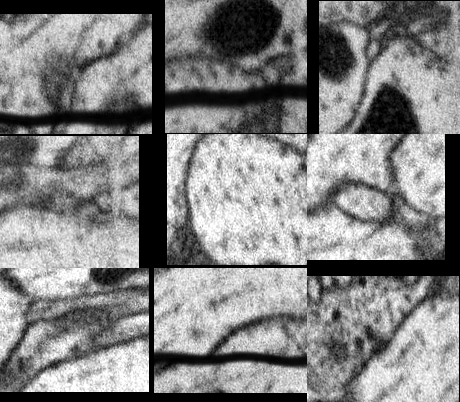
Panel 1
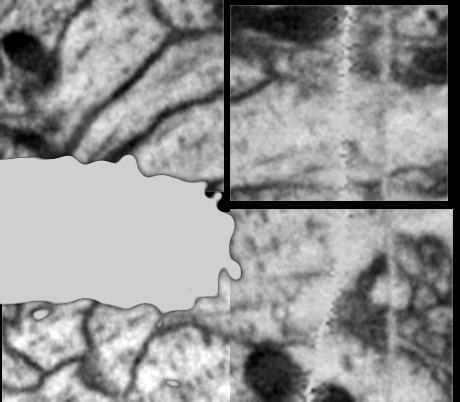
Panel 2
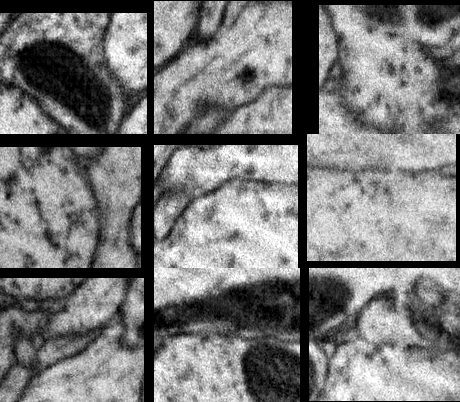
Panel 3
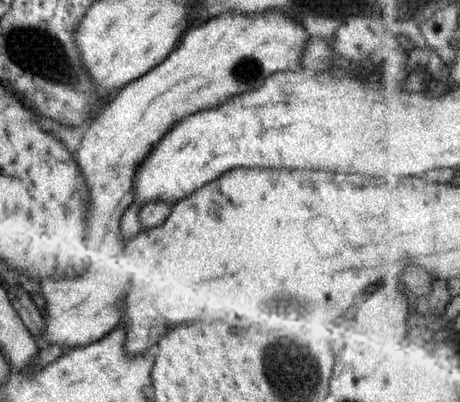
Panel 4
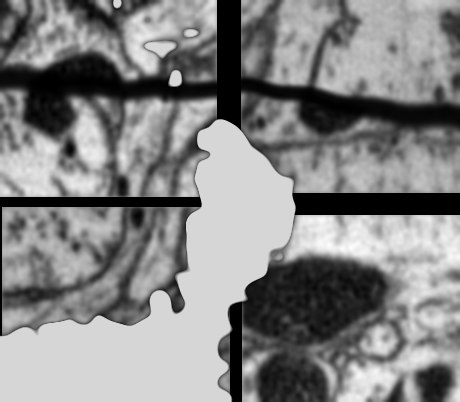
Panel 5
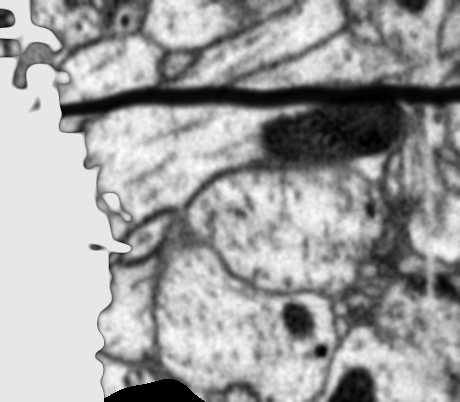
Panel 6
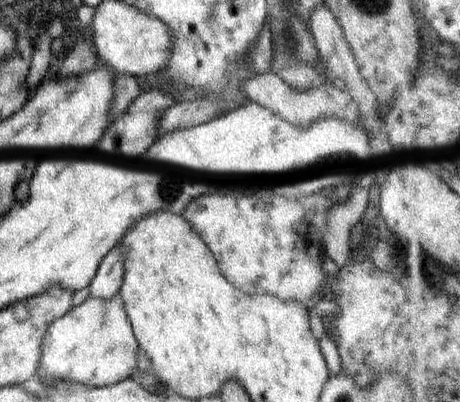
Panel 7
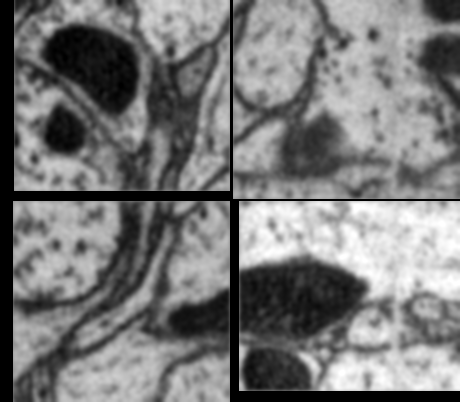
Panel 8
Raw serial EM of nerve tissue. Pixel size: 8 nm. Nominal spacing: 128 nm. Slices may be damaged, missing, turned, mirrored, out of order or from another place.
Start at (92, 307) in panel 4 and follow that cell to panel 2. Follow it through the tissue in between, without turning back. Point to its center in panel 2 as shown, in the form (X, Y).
(50, 331)

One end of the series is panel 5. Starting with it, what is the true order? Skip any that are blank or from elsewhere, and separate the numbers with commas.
5, 8, 3, 4, 2, 1, 6, 7

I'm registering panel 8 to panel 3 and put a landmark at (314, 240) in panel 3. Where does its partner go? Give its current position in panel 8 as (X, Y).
(317, 247)

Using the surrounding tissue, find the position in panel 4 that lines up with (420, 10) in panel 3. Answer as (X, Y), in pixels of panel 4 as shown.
(400, 2)

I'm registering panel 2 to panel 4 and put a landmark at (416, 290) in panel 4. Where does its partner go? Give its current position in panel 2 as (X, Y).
(417, 291)

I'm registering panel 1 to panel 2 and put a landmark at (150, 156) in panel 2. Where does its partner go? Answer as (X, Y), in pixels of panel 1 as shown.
(198, 289)

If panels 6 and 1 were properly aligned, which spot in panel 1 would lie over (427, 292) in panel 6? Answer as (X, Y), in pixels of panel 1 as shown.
(452, 10)

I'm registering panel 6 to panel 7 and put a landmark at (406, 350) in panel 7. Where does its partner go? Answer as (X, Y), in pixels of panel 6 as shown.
(417, 342)

